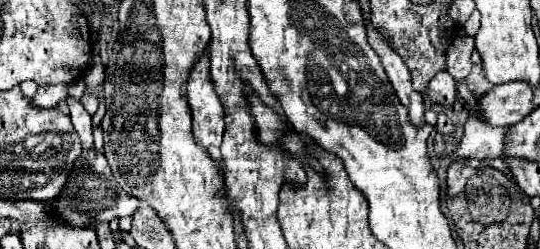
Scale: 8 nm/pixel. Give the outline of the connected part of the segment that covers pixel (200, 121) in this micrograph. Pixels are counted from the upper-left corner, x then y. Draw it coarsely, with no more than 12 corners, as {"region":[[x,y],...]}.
{"region":[[202,55],[188,81],[194,139],[222,143],[224,111]]}

